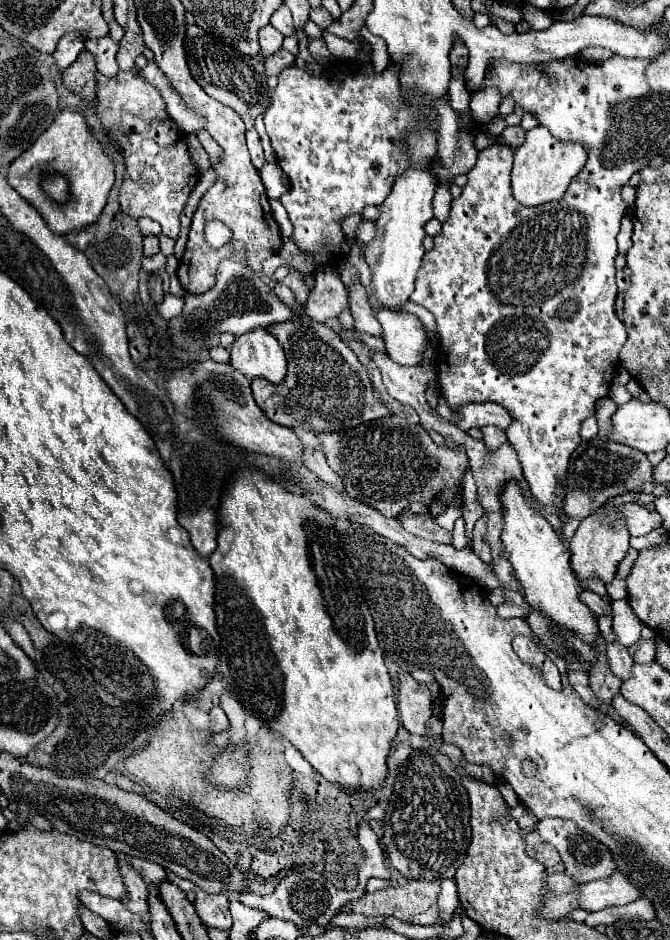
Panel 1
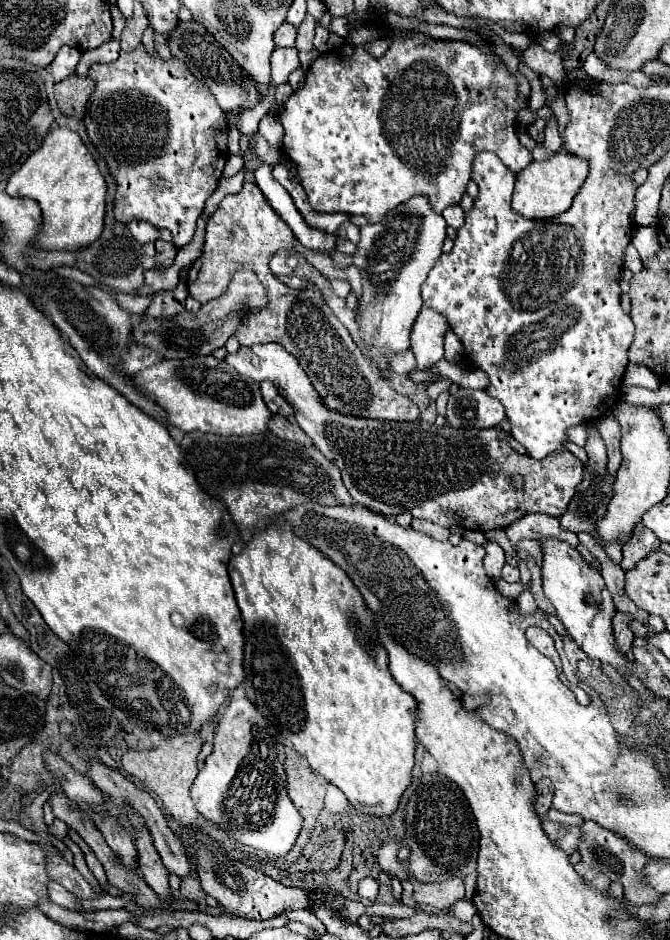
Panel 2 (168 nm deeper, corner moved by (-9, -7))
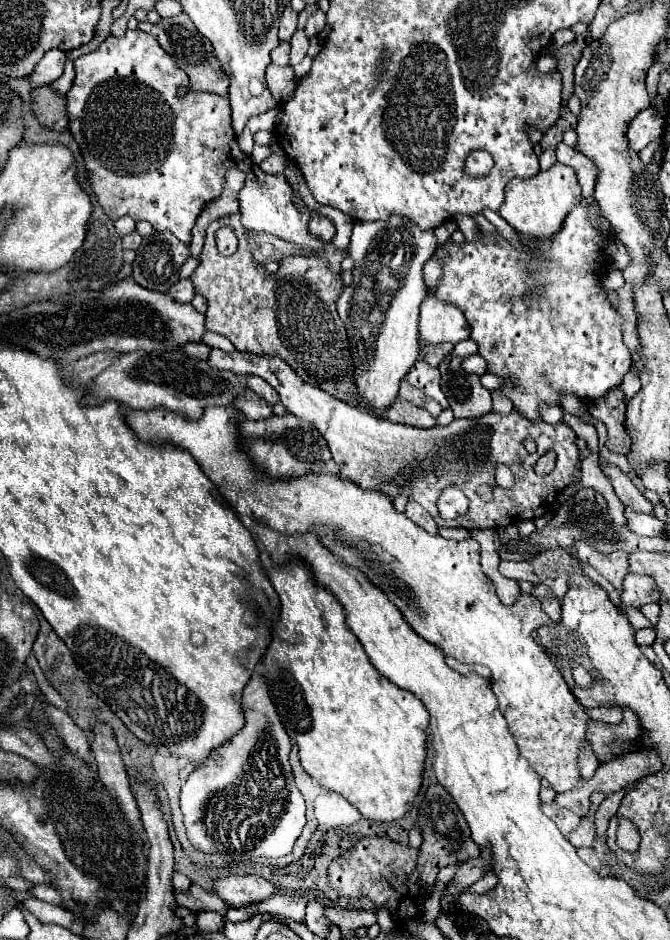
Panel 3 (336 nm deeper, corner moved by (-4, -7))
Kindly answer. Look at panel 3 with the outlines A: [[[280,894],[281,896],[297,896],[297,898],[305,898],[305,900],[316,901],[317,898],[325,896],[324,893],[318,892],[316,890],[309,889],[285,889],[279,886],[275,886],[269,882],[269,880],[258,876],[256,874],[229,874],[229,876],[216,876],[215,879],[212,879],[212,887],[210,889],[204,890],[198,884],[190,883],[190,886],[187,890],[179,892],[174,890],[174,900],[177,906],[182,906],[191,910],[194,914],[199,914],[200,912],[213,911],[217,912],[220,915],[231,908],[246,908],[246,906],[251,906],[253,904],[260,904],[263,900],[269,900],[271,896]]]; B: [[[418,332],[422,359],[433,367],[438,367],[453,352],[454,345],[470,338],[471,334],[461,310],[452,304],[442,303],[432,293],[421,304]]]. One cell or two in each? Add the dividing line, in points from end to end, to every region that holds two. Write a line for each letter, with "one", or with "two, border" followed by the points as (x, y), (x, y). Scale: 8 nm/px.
A: two, border (209, 890), (212, 890), (228, 907)
B: two, border (453, 345), (450, 342), (440, 342), (422, 347)

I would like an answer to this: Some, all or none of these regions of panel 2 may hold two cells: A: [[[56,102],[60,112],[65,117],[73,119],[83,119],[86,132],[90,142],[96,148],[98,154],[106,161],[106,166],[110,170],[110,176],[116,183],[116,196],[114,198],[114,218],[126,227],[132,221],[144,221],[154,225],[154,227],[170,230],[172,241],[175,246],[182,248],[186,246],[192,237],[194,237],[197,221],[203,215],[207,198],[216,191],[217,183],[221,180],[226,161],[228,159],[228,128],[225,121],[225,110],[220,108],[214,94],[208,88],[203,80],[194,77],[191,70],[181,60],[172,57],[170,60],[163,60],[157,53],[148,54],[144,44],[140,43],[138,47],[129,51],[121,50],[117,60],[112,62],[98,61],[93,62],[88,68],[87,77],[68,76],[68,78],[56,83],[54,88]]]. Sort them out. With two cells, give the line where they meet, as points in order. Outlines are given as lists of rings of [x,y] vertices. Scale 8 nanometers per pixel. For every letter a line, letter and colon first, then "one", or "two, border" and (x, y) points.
A: two, border (86, 77), (91, 79), (94, 87), (85, 104), (83, 118)

